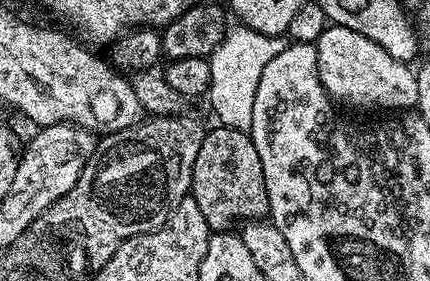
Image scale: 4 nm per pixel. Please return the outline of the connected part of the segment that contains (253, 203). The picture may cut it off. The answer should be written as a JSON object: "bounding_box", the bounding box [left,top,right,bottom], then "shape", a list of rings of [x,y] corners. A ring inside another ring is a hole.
{"bounding_box":[189,125,269,233],"shape":[[[215,125],[212,131],[210,128],[204,134],[201,150],[197,153],[197,161],[193,161],[193,177],[189,195],[197,201],[197,209],[201,209],[201,217],[205,217],[207,226],[215,233],[231,231],[234,228],[235,219],[262,220],[268,214],[269,197],[265,193],[265,173],[261,173],[261,157],[257,157],[257,145],[253,145],[248,132]]]}

